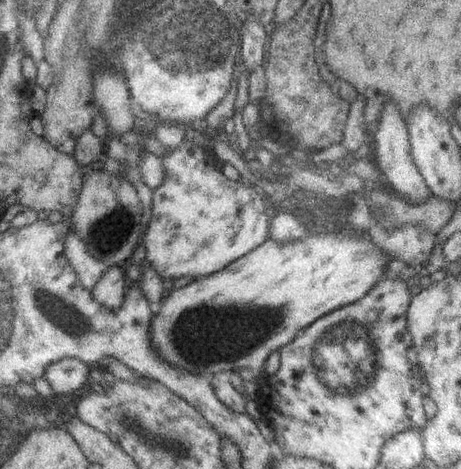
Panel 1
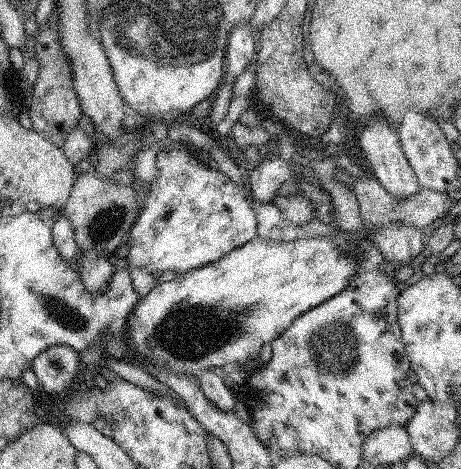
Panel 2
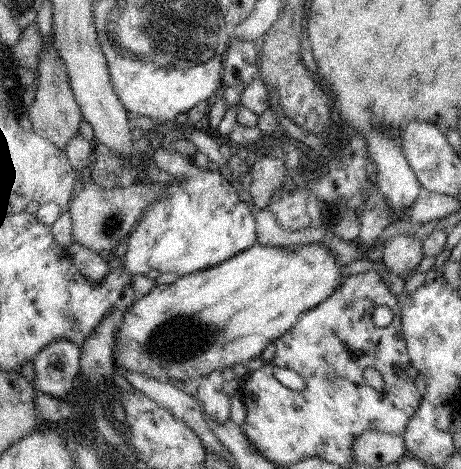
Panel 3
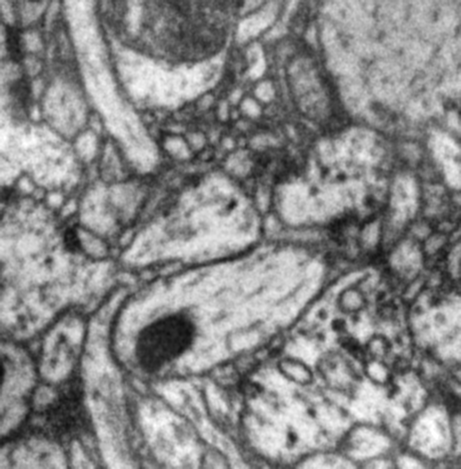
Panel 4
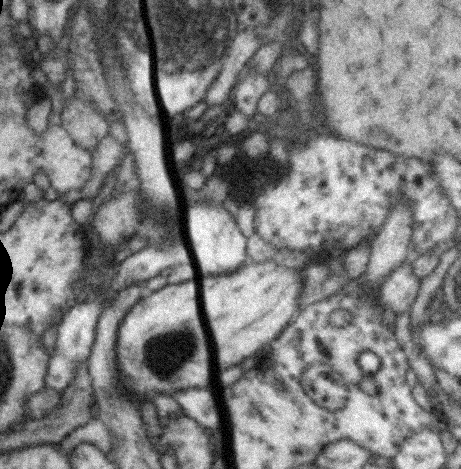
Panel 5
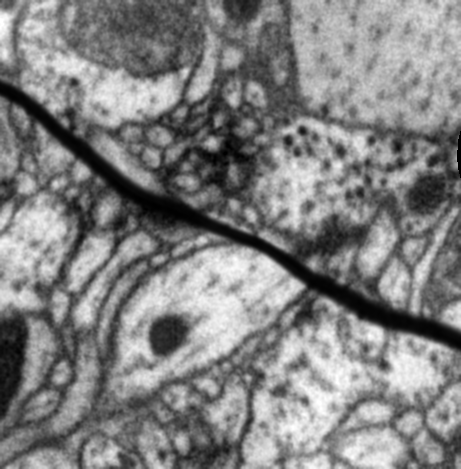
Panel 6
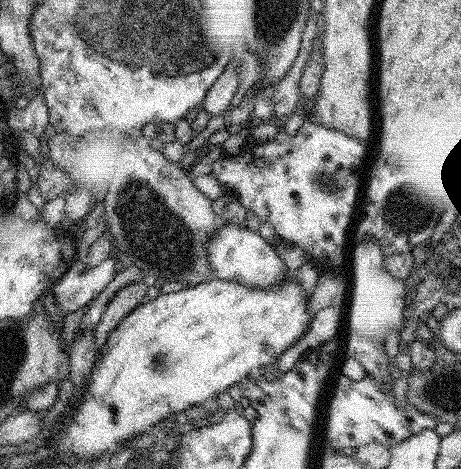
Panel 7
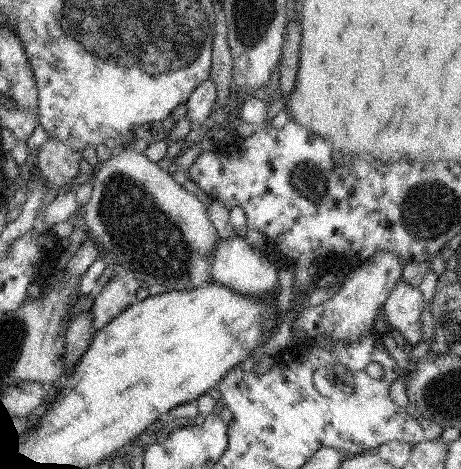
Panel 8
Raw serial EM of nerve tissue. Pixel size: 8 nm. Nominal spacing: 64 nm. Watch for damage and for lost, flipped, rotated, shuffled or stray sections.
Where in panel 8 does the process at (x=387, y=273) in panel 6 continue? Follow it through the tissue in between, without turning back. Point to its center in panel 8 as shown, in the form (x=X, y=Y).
(x=403, y=312)

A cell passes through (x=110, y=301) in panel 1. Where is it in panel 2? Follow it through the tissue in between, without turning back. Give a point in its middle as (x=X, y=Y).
(x=97, y=272)

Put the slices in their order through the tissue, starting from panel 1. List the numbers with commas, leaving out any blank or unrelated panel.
1, 2, 3, 4, 5, 6, 7, 8

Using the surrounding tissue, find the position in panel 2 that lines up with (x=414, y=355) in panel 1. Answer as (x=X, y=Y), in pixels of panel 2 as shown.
(x=403, y=345)

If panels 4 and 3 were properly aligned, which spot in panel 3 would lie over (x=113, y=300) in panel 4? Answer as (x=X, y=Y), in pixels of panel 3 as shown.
(x=108, y=312)

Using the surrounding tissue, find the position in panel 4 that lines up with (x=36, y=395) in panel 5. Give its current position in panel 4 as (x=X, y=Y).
(x=28, y=394)

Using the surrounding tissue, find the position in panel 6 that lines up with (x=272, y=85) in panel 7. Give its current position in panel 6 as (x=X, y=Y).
(x=243, y=77)

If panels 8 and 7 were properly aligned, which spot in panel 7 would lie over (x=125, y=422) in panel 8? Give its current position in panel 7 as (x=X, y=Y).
(x=137, y=423)

